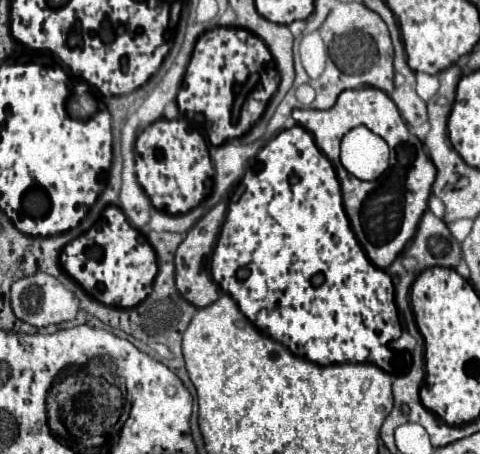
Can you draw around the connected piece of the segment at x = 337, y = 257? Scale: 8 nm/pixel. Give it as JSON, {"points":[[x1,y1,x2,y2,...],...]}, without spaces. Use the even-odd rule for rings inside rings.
{"points":[[294,126,290,130,282,130,276,138,272,138,260,152,258,156,250,162,244,178,242,178,246,190,244,194,240,196,240,200,236,204,230,204,228,206,228,214,226,214,226,220,222,224,222,232,218,236,218,244,214,248,214,254,212,254,212,278,214,282,226,292,230,294,238,308,242,310,242,314,264,334,276,338,276,342,282,342,292,354,296,352,298,358,304,358,304,360,310,360,310,362,316,362,320,366,330,366,330,364,342,364,342,362,368,362,368,364,376,364,378,368,386,370,388,374,392,376,400,376,400,374,406,374,408,372,408,366,412,366,412,356,410,352,406,350,400,350,400,352,394,352,390,350,390,342,392,340,398,340,400,334,402,334,402,328,400,328,400,322,396,318,396,304,394,304,394,286,392,286,392,280,390,276,372,266,372,262,368,262,366,254,360,250,356,238,354,238,354,232,350,228,350,222,346,218,346,212,344,212,344,206,342,206,342,194,340,194,340,184,338,184,338,178,336,178,336,172,332,168,332,164,328,162,328,158,316,148,314,144,314,138,310,132,306,132,302,126],[290,176,296,176,298,180,294,184,290,184]]}

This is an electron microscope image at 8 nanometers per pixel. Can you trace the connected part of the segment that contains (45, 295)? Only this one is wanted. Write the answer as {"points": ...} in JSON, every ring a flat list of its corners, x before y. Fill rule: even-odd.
{"points":[[36,272,32,276,16,280,10,290,10,304,12,304,12,310,18,320,32,324,36,328,74,320,76,312,78,312,78,298,70,290,66,290,56,278,52,278,50,274,44,274,44,272]]}

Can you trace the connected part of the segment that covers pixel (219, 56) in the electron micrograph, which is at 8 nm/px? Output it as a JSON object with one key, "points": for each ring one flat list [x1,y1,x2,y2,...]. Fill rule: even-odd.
{"points":[[220,26,198,38,176,102,180,116,188,118,188,124,204,134,212,146,220,146,240,138,258,122,278,82,280,76,272,54,268,54,260,38,248,34,248,30]]}

